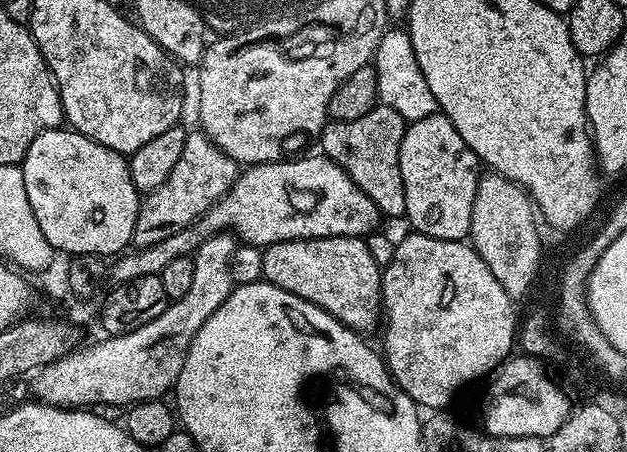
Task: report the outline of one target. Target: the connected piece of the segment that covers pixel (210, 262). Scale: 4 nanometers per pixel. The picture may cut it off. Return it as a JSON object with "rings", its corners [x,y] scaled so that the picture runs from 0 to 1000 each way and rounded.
{"rings":[[[362,515],[329,529],[308,562],[308,639],[301,639],[295,657],[268,668],[250,704],[223,715],[196,741],[171,741],[147,768],[120,768],[96,794],[64,812],[49,847],[54,881],[77,900],[108,905],[139,905],[152,896],[145,892],[179,892],[196,905],[236,883],[258,885],[260,872],[270,865],[270,847],[260,838],[271,841],[276,821],[254,812],[254,785],[266,785],[285,765],[287,774],[368,655],[368,573],[376,544],[376,531]]]}

